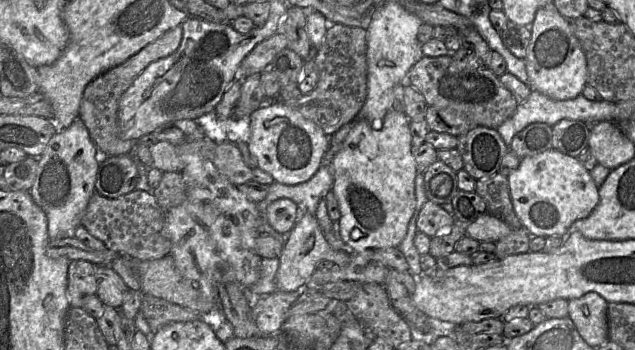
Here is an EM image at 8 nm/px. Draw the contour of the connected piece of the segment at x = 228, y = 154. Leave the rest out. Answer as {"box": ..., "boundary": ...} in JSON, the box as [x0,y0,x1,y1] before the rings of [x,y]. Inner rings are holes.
{"box":[212,143,253,186],"boundary":[[[218,143],[214,149],[212,162],[221,176],[235,186],[253,180],[252,170],[245,165],[237,143]]]}

